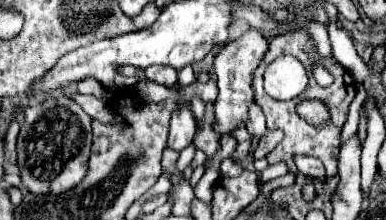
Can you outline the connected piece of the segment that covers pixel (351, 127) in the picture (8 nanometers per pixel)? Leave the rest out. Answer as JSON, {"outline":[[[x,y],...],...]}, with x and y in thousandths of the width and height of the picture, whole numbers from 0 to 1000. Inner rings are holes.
{"outline":[[[933,391],[933,400],[922,409],[922,436],[917,436],[912,473],[907,473],[907,527],[902,527],[896,573],[891,573],[891,591],[886,591],[886,645],[896,645],[907,609],[912,609],[912,618],[922,609],[927,564],[933,564],[933,491],[938,491],[943,445],[948,445],[948,409],[943,409],[943,391]]]}

